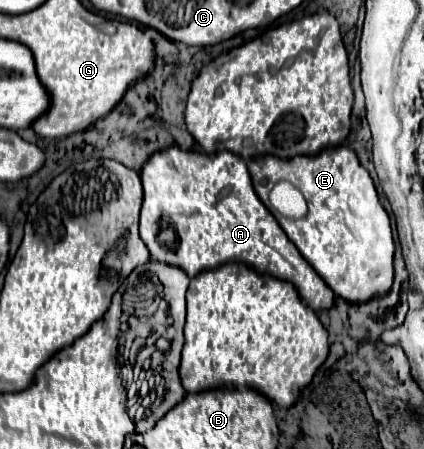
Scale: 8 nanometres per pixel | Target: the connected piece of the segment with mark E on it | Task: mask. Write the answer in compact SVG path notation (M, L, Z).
M332 146L312 156L262 156L260 160L262 162L250 158L248 172L256 194L266 206L270 206L268 192L278 180L292 182L304 194L308 202L308 214L304 218L292 220L276 210L272 210L272 214L290 242L334 290L334 294L350 302L366 302L366 298L372 298L374 294L386 294L394 278L390 218L380 204L368 170L358 162L356 152L348 146Z

